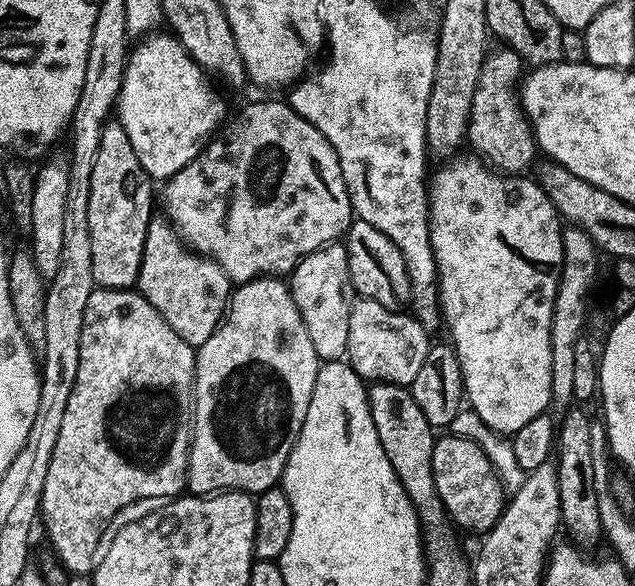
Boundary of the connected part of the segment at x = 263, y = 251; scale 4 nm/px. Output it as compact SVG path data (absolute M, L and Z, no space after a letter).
M286 100L255 101L229 121L208 140L197 157L166 178L162 212L183 244L217 262L232 282L242 283L255 277L282 278L305 255L336 244L351 226L353 210L337 151Z

